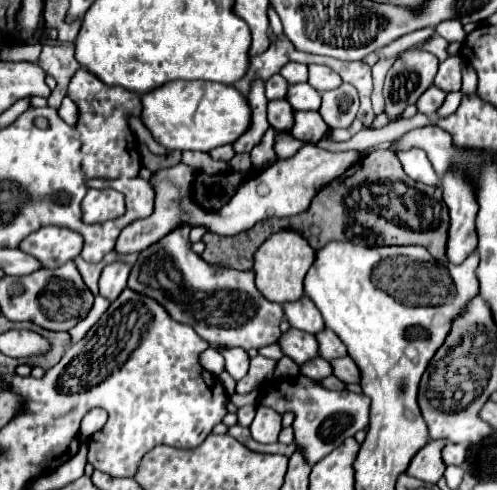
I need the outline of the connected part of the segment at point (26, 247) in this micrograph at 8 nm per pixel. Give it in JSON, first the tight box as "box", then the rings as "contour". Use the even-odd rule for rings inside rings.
{"box":[19,226,83,268],"contour":[[[43,226],[19,244],[19,250],[35,256],[45,268],[63,266],[77,258],[81,248],[83,238],[77,232],[59,226]]]}

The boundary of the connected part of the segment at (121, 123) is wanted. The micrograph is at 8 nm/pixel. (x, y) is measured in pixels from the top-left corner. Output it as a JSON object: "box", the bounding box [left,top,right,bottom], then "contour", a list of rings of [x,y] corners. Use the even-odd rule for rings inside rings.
{"box":[69,68,141,178],"contour":[[[79,68],[69,82],[69,96],[79,106],[77,130],[83,142],[83,172],[91,178],[133,178],[141,168],[141,154],[135,134],[127,126],[127,116],[141,116],[141,98],[125,88],[105,86],[97,76]]]}

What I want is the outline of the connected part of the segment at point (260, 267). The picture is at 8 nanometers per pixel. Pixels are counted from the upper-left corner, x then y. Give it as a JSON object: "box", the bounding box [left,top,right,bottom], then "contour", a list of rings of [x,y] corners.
{"box":[253,230,315,302],"contour":[[[283,230],[277,232],[273,236],[269,236],[261,248],[255,250],[253,256],[253,272],[255,272],[255,284],[257,290],[271,302],[293,302],[299,300],[299,296],[303,296],[303,278],[307,274],[307,270],[311,268],[315,260],[315,250],[307,244],[307,240],[293,232],[293,230]]]}

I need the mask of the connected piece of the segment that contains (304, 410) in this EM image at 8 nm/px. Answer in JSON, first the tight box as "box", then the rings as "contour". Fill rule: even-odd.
{"box":[261,376,369,464],"contour":[[[297,376],[295,380],[271,382],[265,390],[265,398],[261,404],[281,414],[295,414],[295,444],[303,448],[309,464],[317,464],[317,460],[321,460],[339,444],[343,444],[345,438],[351,438],[359,430],[365,430],[369,420],[369,400],[365,394],[355,394],[347,390],[327,390],[307,380],[305,376]]]}

